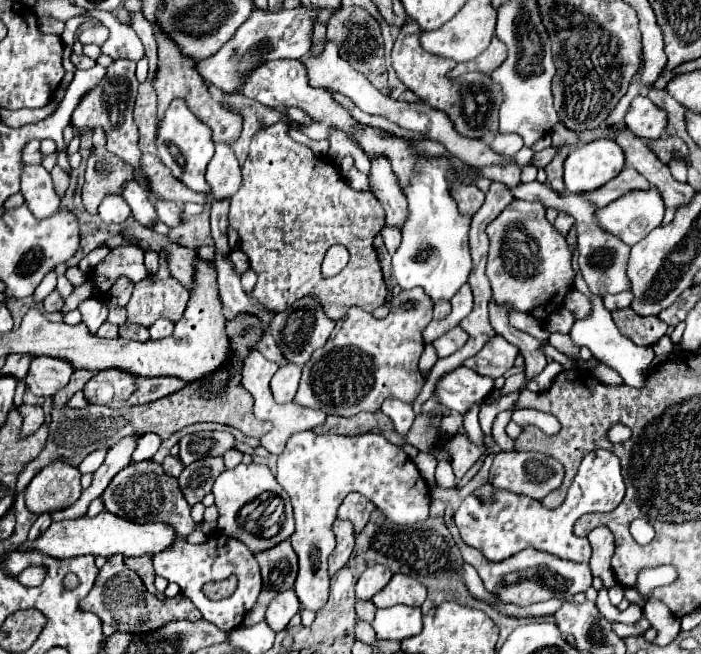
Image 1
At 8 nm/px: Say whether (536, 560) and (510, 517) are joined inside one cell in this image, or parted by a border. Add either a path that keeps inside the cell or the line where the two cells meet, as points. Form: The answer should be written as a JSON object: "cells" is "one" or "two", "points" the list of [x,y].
{"cells":"two","points":[[453,517],[463,542],[481,551],[488,561],[505,561],[524,549],[532,548],[551,553],[566,561],[589,564]]}

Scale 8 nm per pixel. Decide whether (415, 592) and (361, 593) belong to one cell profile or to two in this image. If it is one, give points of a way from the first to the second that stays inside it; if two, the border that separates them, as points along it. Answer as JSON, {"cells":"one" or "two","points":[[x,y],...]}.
{"cells":"two","points":[[372,600],[373,596],[375,594],[378,594],[378,591],[381,591],[390,582],[390,579],[392,579],[393,574]]}

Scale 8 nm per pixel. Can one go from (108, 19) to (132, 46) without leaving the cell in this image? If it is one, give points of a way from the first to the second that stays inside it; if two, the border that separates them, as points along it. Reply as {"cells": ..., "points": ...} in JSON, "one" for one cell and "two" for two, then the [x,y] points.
{"cells":"one","points":[[121,35]]}

